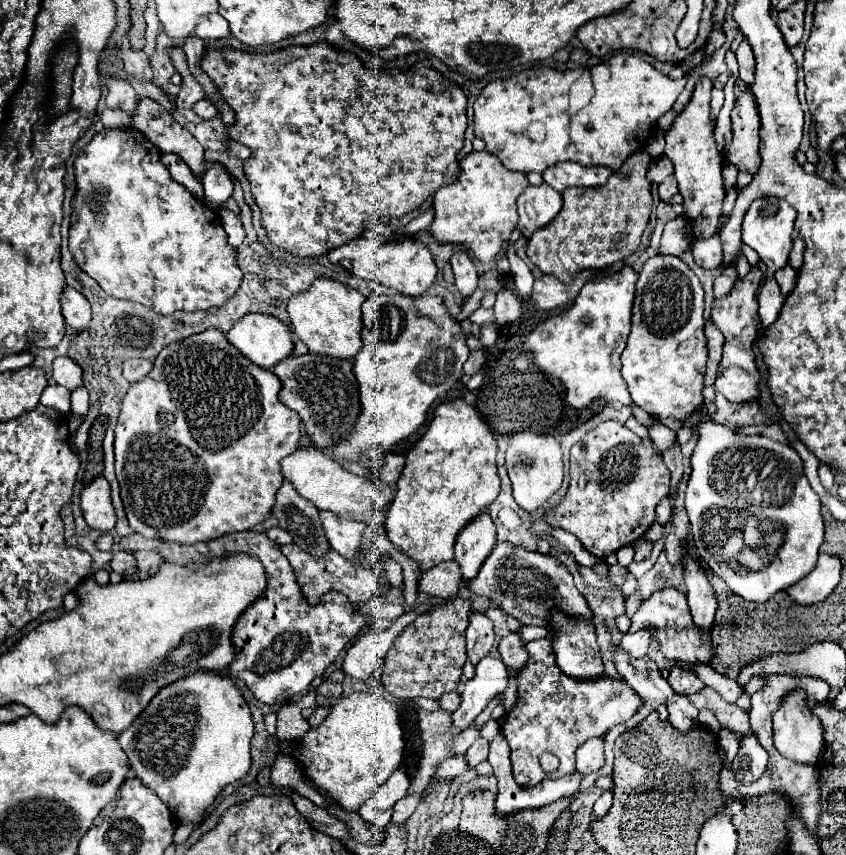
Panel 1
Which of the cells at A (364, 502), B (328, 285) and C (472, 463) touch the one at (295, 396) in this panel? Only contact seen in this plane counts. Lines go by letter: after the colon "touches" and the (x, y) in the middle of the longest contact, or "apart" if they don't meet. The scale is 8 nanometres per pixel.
A: touches (321, 450)
B: touches (330, 357)
C: apart

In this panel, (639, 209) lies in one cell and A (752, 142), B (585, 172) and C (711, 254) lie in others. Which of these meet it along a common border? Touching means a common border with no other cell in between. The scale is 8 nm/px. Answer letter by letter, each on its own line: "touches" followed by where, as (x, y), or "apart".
A: apart
B: touches (589, 186)
C: apart

